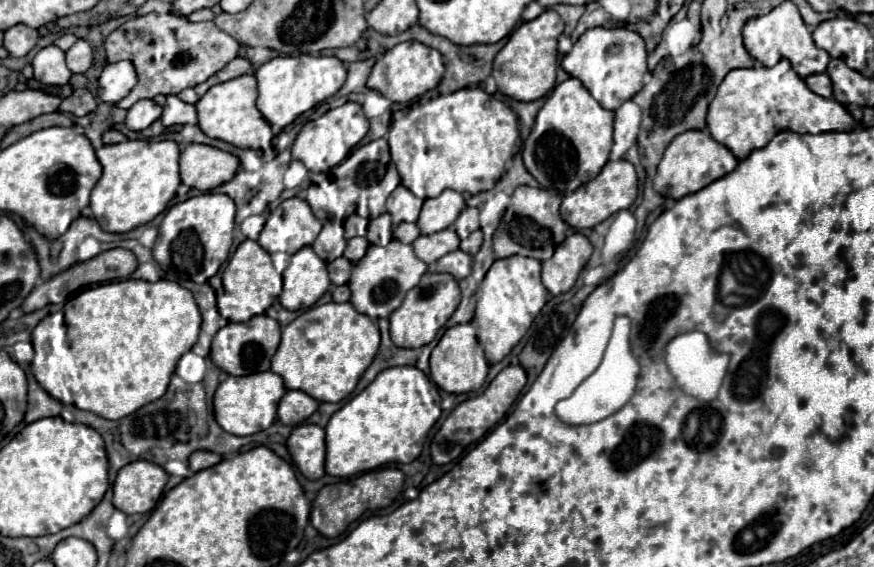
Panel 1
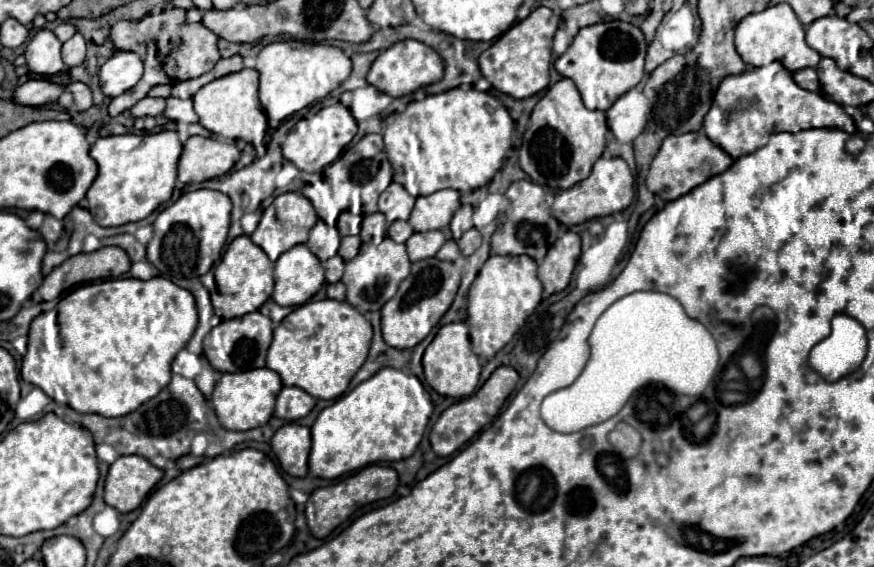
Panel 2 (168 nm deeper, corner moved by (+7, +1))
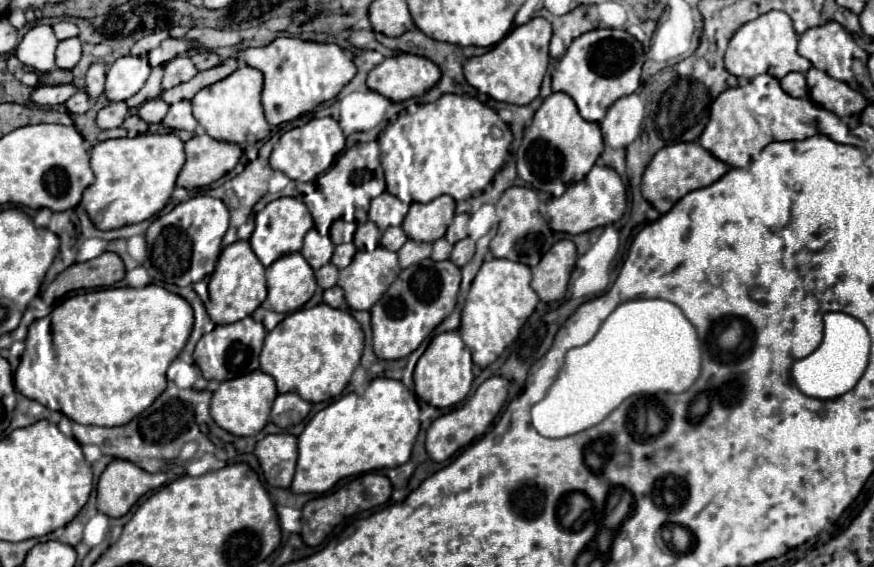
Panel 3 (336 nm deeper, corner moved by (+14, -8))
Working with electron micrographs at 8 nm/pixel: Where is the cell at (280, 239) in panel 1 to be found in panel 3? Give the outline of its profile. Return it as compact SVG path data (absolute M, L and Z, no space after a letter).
M281 197L271 201L263 211L259 211L255 215L255 231L249 239L255 255L259 257L259 261L269 267L275 259L287 255L287 253L295 253L301 249L303 237L305 233L313 227L313 217L309 215L309 209L305 207L305 203L295 199L295 197Z

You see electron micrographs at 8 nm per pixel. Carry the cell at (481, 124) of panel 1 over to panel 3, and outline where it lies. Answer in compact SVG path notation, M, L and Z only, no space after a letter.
M443 95L435 103L419 105L415 113L401 111L397 121L387 125L377 139L387 191L399 197L403 203L429 203L441 195L449 195L455 201L463 201L473 193L483 191L491 183L493 175L503 167L511 141L513 135L509 125L501 121L493 109L489 109L475 97L461 95Z

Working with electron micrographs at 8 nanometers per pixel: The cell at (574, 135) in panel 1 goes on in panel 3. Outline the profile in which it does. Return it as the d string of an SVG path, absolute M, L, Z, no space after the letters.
M551 93L525 129L521 147L515 153L517 173L535 189L559 197L569 185L581 181L591 171L601 151L603 137L599 123L585 121L567 93Z

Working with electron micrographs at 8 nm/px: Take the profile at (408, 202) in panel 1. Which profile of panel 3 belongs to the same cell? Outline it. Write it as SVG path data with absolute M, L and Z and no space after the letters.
M385 191L385 193L381 193L379 197L375 197L371 201L369 219L379 227L379 231L385 231L387 227L401 225L405 215L407 215L407 211L409 211L409 205L405 205L395 195Z

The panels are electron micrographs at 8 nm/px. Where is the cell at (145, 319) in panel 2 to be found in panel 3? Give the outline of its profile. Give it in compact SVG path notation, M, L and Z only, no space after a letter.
M147 285L141 289L98 288L71 295L48 316L31 323L25 339L25 351L14 372L14 386L25 397L35 399L51 410L61 411L77 423L101 427L125 425L145 411L161 391L165 391L167 367L185 347L191 329L193 309L189 303L159 285Z

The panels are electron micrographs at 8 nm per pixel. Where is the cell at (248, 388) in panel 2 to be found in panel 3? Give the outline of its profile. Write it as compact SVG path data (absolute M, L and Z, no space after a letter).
M257 369L257 371L251 371L249 375L223 381L219 385L219 389L213 393L213 399L211 399L211 417L219 427L223 427L233 435L239 435L239 437L257 435L269 421L269 411L275 397L277 397L277 387L273 377Z

